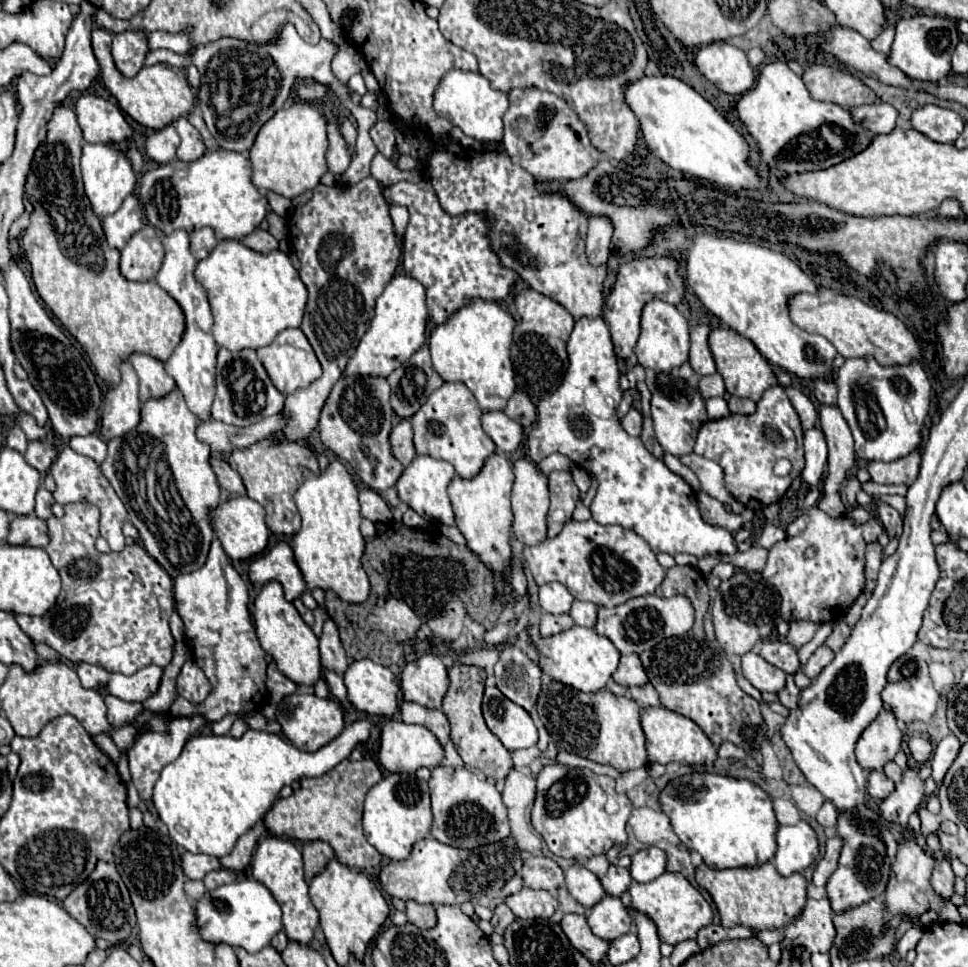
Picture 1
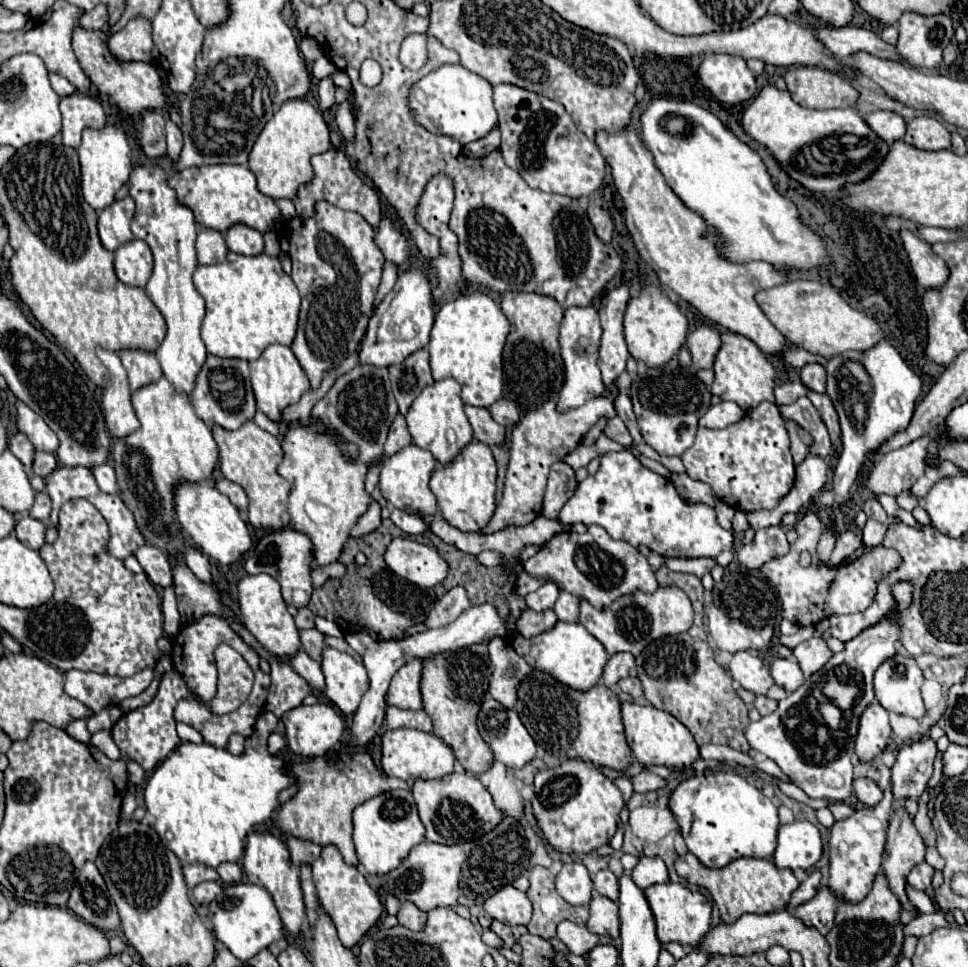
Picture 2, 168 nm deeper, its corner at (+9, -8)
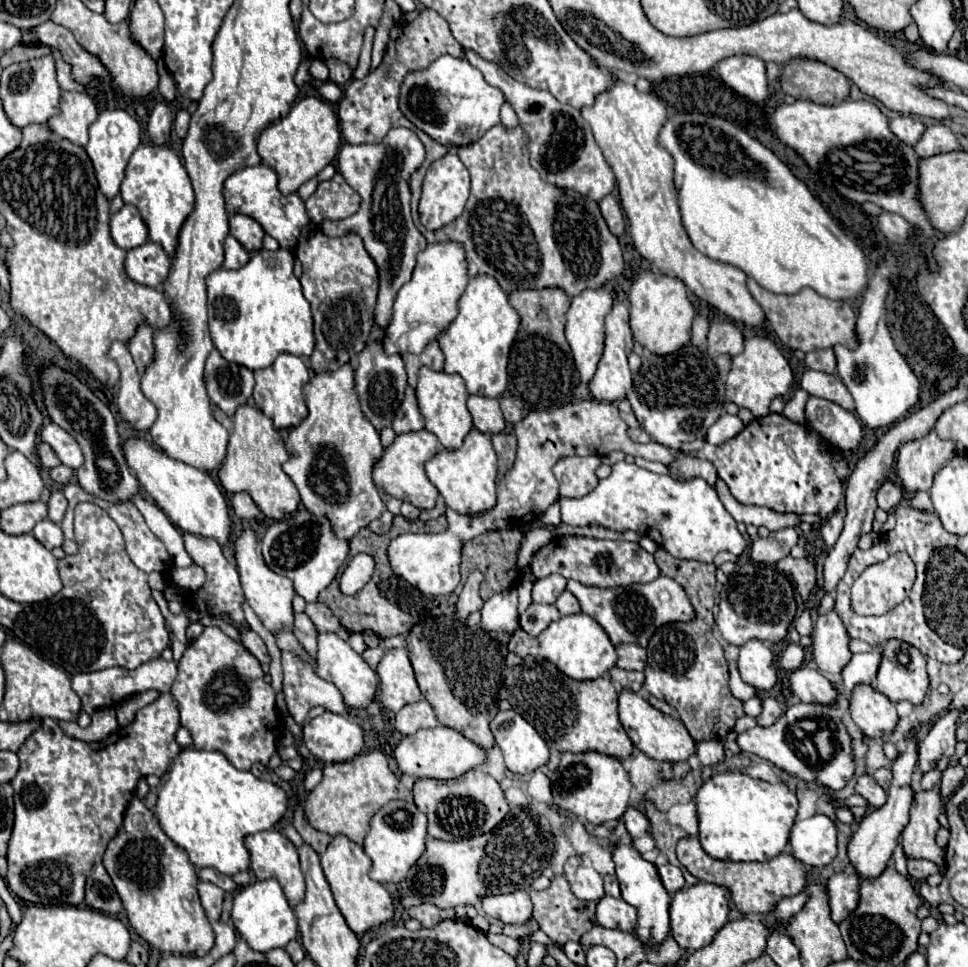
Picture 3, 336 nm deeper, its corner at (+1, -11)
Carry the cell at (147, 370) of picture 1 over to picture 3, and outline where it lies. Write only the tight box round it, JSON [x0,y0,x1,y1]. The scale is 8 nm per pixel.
[127,324,155,374]

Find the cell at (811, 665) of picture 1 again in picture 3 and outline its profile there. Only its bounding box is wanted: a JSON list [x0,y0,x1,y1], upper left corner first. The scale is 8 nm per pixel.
[813,608,851,674]

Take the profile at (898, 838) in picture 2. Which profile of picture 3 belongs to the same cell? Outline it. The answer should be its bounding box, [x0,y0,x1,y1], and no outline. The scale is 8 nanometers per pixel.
[903,786,945,866]

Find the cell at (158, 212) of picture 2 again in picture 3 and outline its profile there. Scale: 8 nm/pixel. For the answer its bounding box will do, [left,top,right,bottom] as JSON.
[121,144,195,256]

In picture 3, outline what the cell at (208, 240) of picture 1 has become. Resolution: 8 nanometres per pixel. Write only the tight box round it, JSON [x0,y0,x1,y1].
[223,236,257,270]

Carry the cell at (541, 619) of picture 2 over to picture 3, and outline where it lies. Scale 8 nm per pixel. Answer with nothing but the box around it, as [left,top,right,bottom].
[519,602,559,634]

